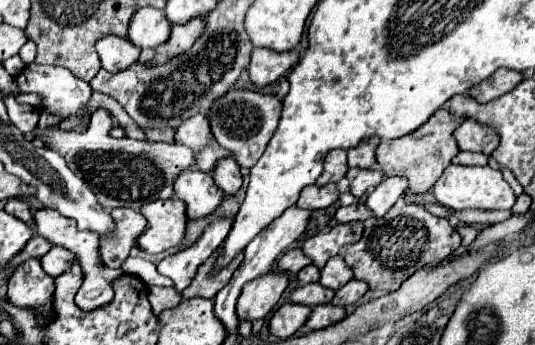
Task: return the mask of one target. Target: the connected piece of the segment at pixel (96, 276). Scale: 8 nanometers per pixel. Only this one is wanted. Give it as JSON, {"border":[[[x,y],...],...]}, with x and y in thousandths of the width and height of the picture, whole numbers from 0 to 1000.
{"border":[[[80,603],[80,609],[65,614],[65,649],[69,649],[73,684],[92,696],[99,713],[121,713],[125,725],[133,725],[140,736],[144,759],[151,765],[155,823],[140,852],[140,881],[151,899],[174,899],[174,893],[185,893],[193,881],[204,881],[211,870],[211,817],[215,817],[215,806],[222,806],[230,794],[230,783],[226,777],[222,783],[200,777],[189,759],[189,742],[185,742],[185,696],[189,696],[189,684],[181,672],[148,667],[136,638],[114,626],[114,620],[107,620],[103,609],[92,609],[92,603]]]}

